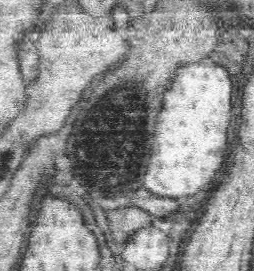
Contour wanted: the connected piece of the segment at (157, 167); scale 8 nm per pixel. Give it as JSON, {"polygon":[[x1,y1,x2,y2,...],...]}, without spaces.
{"polygon":[[208,57,192,67,176,71,172,87,164,91,152,137,150,171,144,187,159,196,180,197,199,192,226,159,226,137,232,121,230,73]]}

